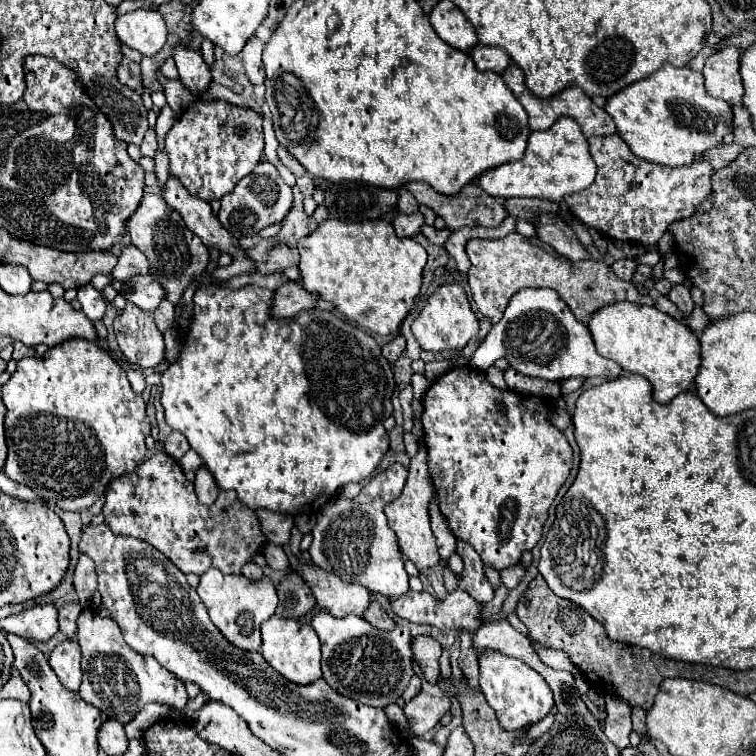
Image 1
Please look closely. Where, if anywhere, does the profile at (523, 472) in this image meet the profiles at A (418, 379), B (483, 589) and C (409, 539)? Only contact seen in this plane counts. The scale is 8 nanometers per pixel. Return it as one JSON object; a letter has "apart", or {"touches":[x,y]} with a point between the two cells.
{"A":{"touches":[425,393]},"B":{"touches":[473,548]},"C":{"touches":[427,465]}}

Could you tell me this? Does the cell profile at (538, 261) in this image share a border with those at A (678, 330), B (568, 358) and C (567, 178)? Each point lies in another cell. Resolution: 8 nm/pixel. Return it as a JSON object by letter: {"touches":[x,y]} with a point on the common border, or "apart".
{"A":{"touches":[620,301]},"B":{"touches":[542,287]},"C":"apart"}

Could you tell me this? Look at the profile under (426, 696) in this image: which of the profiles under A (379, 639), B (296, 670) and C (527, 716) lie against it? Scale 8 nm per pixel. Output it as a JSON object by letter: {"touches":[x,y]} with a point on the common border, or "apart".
{"A":{"touches":[412,667]},"B":"apart","C":"apart"}

